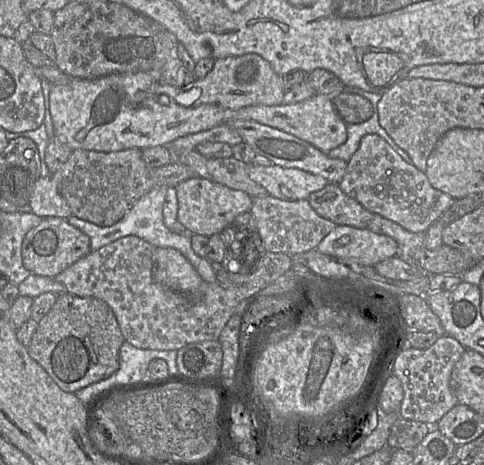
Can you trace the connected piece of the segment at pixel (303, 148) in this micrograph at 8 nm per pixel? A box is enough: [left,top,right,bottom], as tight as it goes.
[227,120,347,184]

